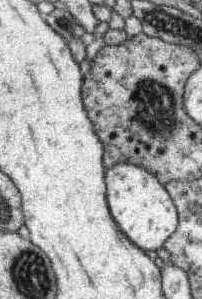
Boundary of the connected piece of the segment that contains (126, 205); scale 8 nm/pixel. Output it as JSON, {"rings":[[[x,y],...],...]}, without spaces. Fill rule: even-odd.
{"rings":[[[121,162],[107,171],[108,203],[111,215],[124,235],[144,251],[156,251],[178,229],[174,199],[154,173],[134,163]]]}

